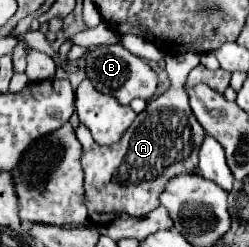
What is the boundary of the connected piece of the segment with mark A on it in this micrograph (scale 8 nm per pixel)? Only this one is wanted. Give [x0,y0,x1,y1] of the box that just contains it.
[76,53,204,225]

